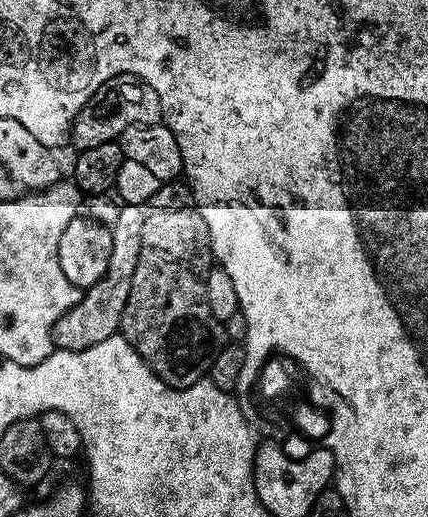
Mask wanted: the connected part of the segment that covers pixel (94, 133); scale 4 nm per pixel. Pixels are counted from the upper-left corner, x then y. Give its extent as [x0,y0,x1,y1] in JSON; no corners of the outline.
[71,75,162,149]

